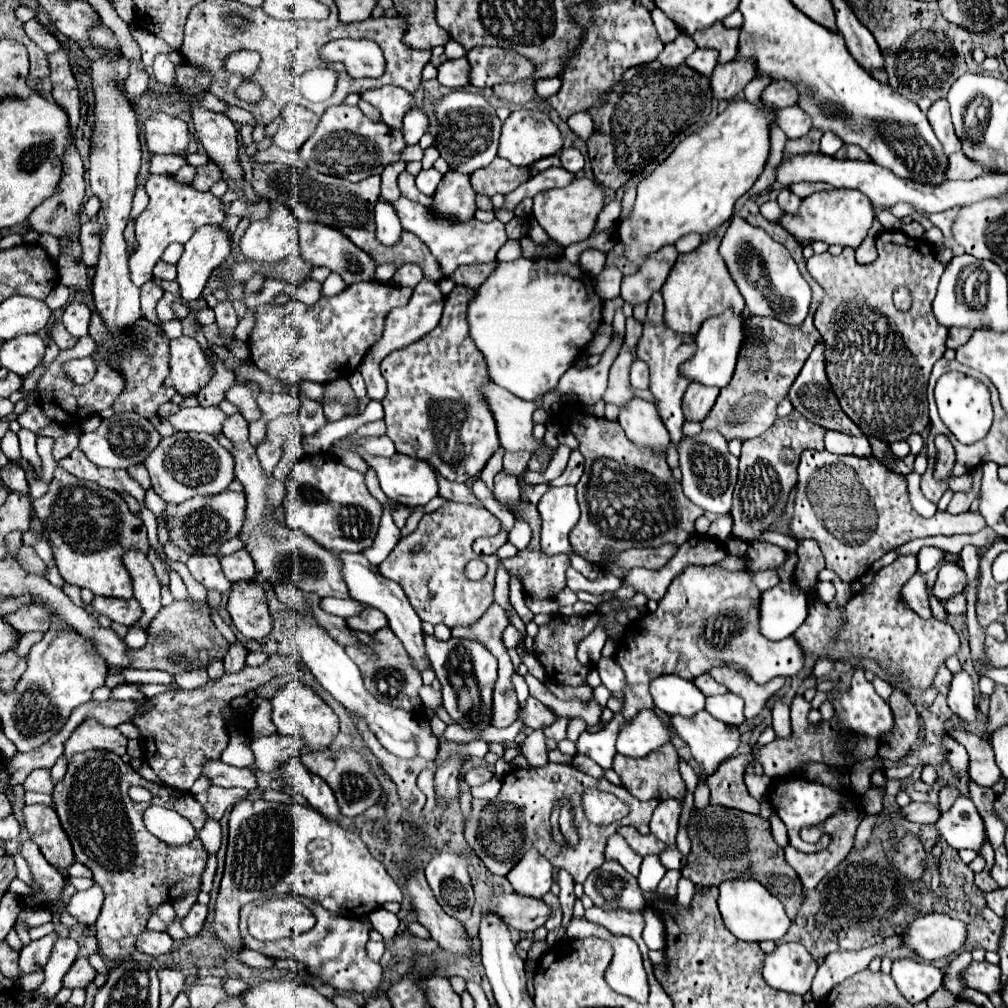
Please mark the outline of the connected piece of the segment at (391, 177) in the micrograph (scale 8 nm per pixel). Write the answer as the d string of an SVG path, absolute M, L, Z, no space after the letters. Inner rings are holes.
M405 162L391 164L391 168L385 168L381 174L381 198L383 200L397 200L401 196L397 186L397 176L405 170Z

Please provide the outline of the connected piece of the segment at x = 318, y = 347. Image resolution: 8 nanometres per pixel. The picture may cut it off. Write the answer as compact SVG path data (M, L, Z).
M371 280L351 284L339 296L321 298L311 308L299 300L289 300L285 306L265 304L257 308L257 324L249 334L253 364L289 384L301 380L327 384L337 378L349 378L367 350L381 338L387 312L405 306L411 292L411 288Z

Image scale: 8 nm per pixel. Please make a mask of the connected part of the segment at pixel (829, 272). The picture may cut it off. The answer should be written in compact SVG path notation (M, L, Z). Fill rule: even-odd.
M883 232L877 236L877 244L879 244L879 256L875 262L871 264L865 264L865 266L859 266L855 262L855 256L853 256L853 248L843 248L843 252L839 256L831 256L829 252L823 252L823 254L813 254L809 260L807 260L807 272L811 276L815 276L815 282L825 290L825 296L823 300L819 302L817 310L815 310L815 328L821 332L823 340L825 340L825 362L827 362L827 376L831 380L831 386L835 388L835 394L839 396L839 404L843 408L843 412L847 412L847 416L851 416L851 420L855 420L855 424L859 424L859 428L863 428L863 432L869 432L871 436L877 436L879 440L885 440L887 444L895 442L895 440L907 440L909 434L917 432L927 432L927 380L929 380L929 374L931 374L931 368L933 364L945 354L945 340L947 340L947 328L943 324L939 324L933 316L933 310L931 310L931 302L935 298L935 292L937 292L937 284L939 284L939 278L945 270L945 266L935 258L935 252L933 248L925 242L925 240L911 240L909 236L903 236L903 232ZM895 286L907 286L913 294L913 306L909 312L899 312L895 306L893 306L893 290Z

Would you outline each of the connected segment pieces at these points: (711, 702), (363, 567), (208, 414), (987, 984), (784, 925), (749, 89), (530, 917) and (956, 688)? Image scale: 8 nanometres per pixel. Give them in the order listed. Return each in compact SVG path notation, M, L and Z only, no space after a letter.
M731 692L723 694L723 696L711 696L707 698L707 706L705 710L715 716L717 720L723 720L727 724L743 724L745 716L743 716L743 700Z
M335 553L341 562L343 562L343 578L347 582L347 588L351 592L351 598L359 600L359 602L365 602L369 606L375 606L379 608L381 612L385 612L385 616L389 618L389 626L391 630L397 634L397 638L403 642L409 658L411 658L411 664L415 668L419 668L419 672L427 670L429 668L429 656L427 656L427 650L425 650L425 642L423 642L423 630L421 630L421 620L417 616L417 612L411 608L407 596L403 594L403 588L399 588L399 584L387 580L385 576L379 574L377 566L373 566L369 560L362 553Z
M181 408L177 414L167 418L177 430L185 432L207 432L207 434L219 434L225 422L225 414L221 408Z
M973 962L963 972L963 980L969 988L975 988L985 994L1001 992L1001 968L989 962Z
M737 878L723 882L719 886L719 912L723 914L725 926L737 936L739 940L745 942L763 942L763 940L781 940L789 926L791 920L783 908L783 904L759 882L751 878Z
M768 75L755 76L744 88L744 96L758 108L762 107L760 95L763 90L771 83L771 78Z
M517 892L497 896L497 912L507 924L511 924L511 928L521 932L537 930L551 916L551 908L543 900L527 898Z
M961 670L953 674L953 680L949 684L949 694L947 694L949 708L965 722L973 722L977 708L975 708L975 692L973 692L973 680L971 676Z

